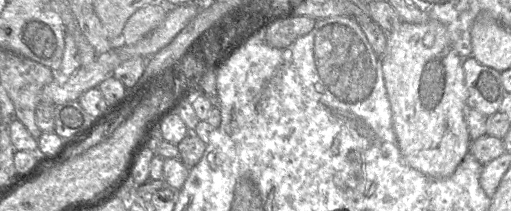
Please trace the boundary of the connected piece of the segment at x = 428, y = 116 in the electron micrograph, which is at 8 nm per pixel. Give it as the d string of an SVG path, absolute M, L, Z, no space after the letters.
M430 19L424 24L403 22L399 29L387 33L387 45L380 57L387 96L392 111L392 126L404 162L433 178L446 178L454 173L469 152L471 138L464 118L468 92L462 58L452 46L446 28Z

